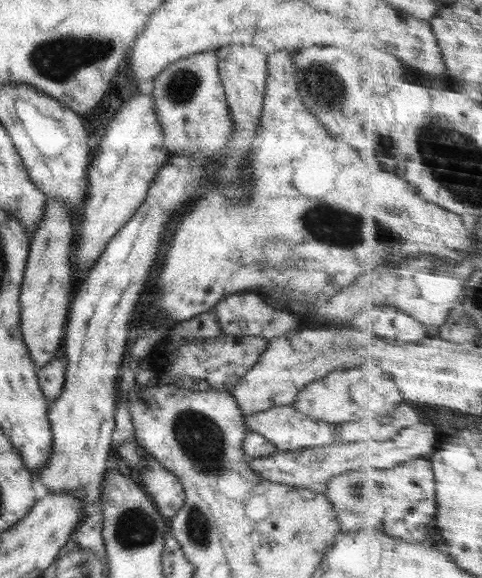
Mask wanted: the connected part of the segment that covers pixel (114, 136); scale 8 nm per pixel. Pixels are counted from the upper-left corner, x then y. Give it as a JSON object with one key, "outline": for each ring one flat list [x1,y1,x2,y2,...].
{"outline":[[136,95,128,101,128,105,122,105,120,113,110,121,108,131,104,135,102,145,98,147,98,153,92,152,87,169,88,186,86,186,86,201,82,211,82,219,78,221,77,245,74,251,74,263,76,271,86,272,96,263,96,259,106,249,106,243,130,221,138,207,144,203,148,195,148,187,167,163,169,151,166,149,162,127,158,125,158,115,154,109,153,98,150,95]]}

